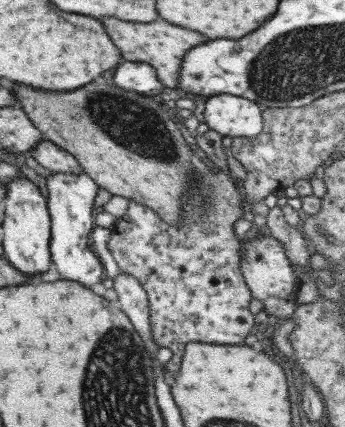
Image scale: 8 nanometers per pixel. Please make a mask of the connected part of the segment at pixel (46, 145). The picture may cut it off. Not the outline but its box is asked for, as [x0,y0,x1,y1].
[33,139,85,174]

